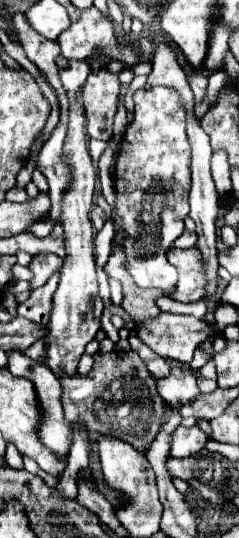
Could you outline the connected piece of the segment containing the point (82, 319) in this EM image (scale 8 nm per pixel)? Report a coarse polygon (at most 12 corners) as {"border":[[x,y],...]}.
{"border":[[59,57],[71,99],[61,225],[65,263],[49,337],[25,353],[75,375],[101,327],[89,211],[95,167],[77,93],[91,67]]}

